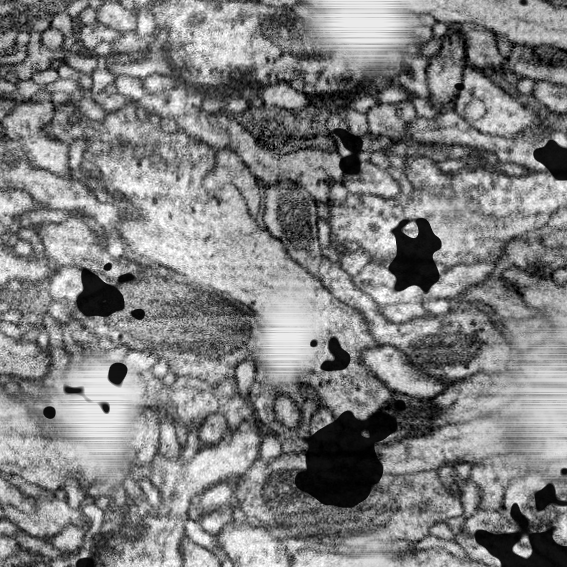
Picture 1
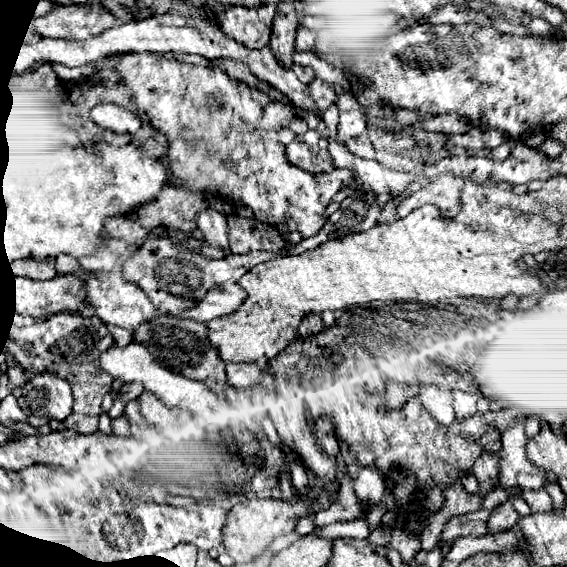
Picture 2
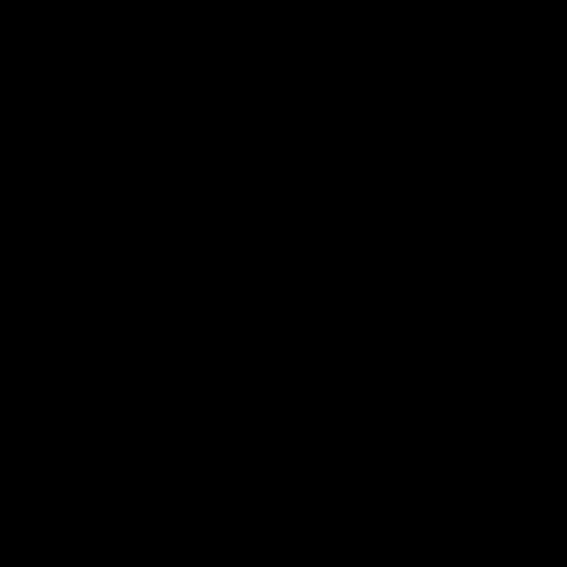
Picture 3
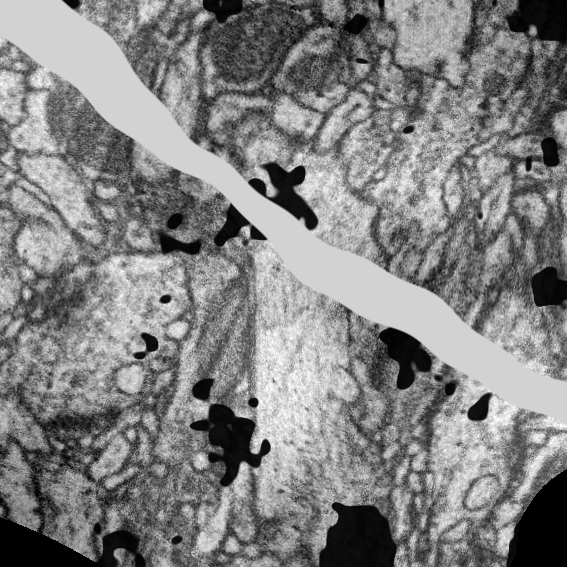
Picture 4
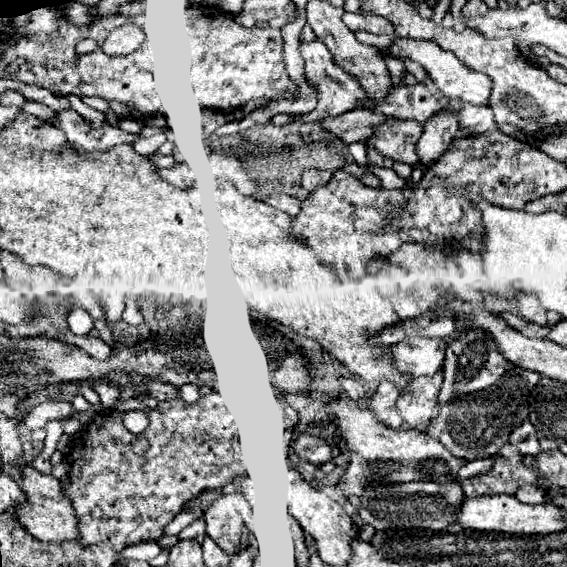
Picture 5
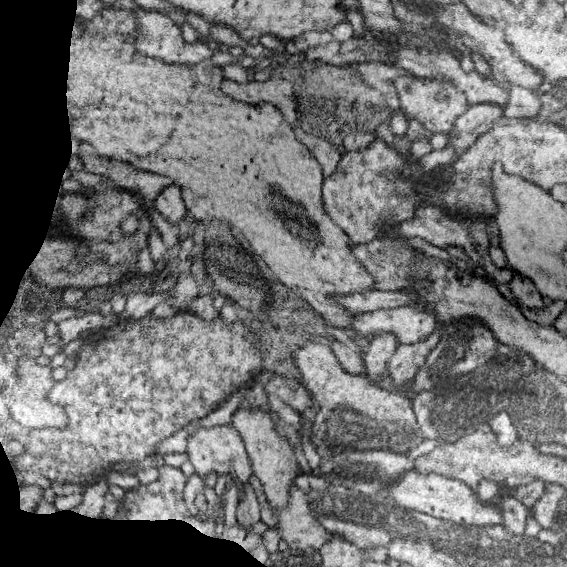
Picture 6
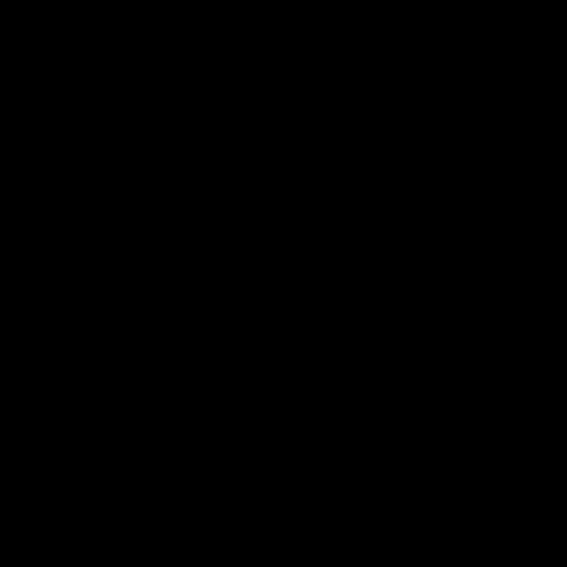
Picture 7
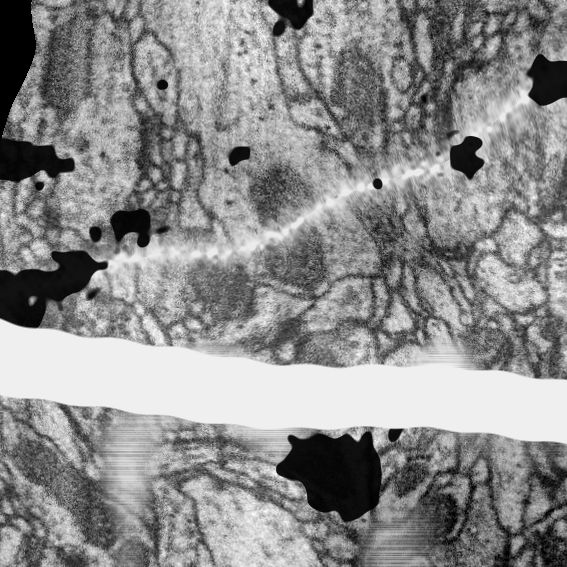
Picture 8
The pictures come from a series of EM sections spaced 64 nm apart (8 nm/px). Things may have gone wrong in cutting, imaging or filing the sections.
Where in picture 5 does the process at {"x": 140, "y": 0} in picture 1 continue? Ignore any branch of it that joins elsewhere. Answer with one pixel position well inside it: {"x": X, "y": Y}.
{"x": 109, "y": 5}

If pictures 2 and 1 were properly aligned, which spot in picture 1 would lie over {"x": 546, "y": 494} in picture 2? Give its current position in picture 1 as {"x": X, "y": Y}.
{"x": 11, "y": 397}

